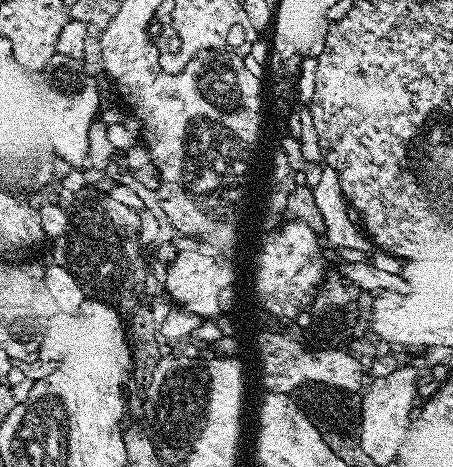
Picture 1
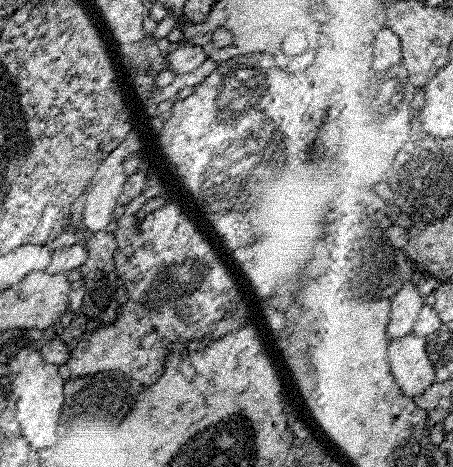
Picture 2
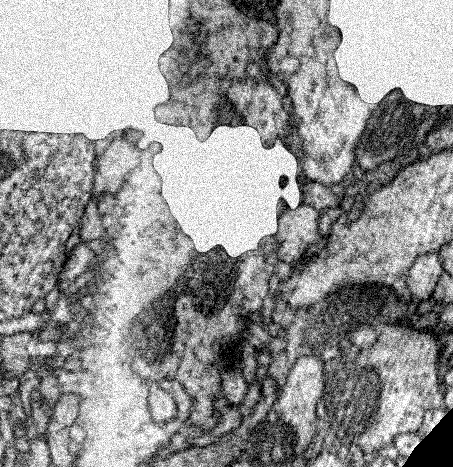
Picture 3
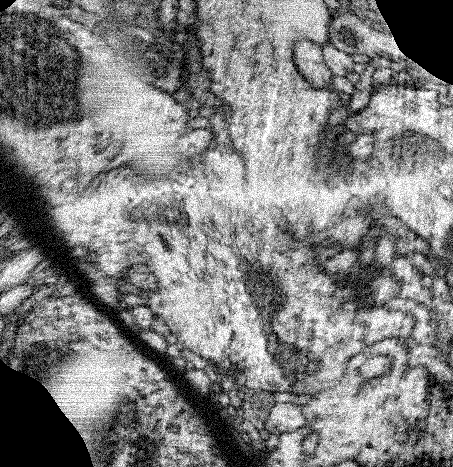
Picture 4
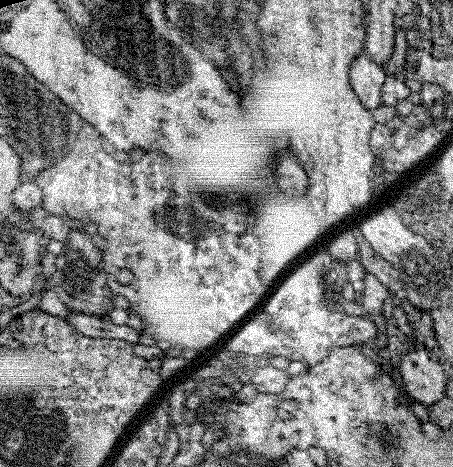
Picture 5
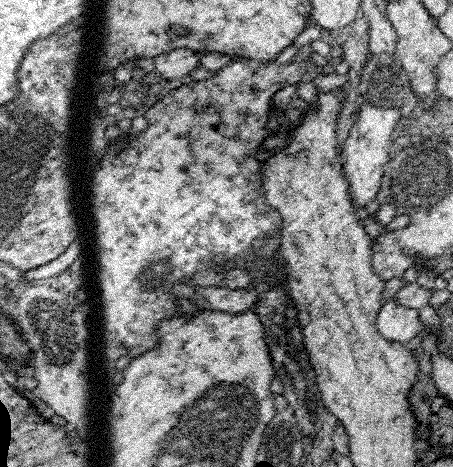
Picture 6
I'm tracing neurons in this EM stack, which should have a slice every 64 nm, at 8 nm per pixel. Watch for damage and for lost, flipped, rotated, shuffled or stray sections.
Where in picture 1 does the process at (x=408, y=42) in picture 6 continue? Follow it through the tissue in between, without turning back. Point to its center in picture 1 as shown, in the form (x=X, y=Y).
(x=34, y=21)

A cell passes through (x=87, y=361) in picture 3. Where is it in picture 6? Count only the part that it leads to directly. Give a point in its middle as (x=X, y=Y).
(x=177, y=64)

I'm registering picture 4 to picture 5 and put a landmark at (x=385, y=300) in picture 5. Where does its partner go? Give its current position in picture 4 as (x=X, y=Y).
(x=423, y=284)

